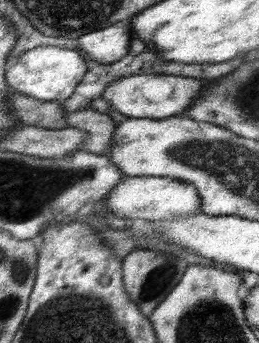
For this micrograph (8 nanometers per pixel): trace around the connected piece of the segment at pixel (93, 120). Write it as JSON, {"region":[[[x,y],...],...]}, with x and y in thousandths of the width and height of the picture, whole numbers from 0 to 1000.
{"region":[[[355,315],[305,318],[259,329],[263,370],[324,379],[336,399],[313,417],[313,434],[359,449],[421,449],[436,423],[440,364],[429,338]]]}

